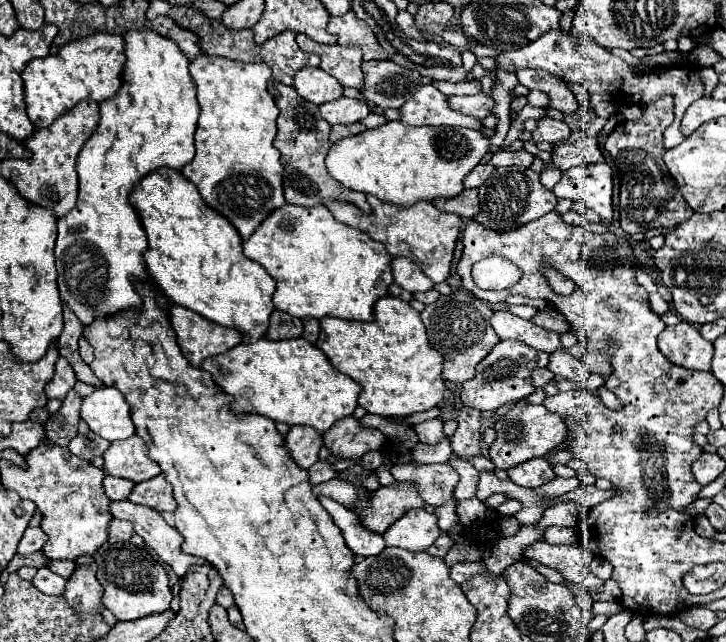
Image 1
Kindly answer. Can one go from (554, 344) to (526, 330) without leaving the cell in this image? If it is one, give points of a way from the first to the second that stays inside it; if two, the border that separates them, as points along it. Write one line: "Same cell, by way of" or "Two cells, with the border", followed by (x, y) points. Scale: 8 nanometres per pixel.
Same cell, by way of (538, 341)

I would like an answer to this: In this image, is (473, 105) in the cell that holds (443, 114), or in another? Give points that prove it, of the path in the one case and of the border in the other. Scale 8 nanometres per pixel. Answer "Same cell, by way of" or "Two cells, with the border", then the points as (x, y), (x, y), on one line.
Two cells, with the border (449, 97), (449, 104), (451, 105), (451, 108), (453, 110), (456, 110), (457, 112), (464, 114), (465, 116), (478, 118), (483, 121)

